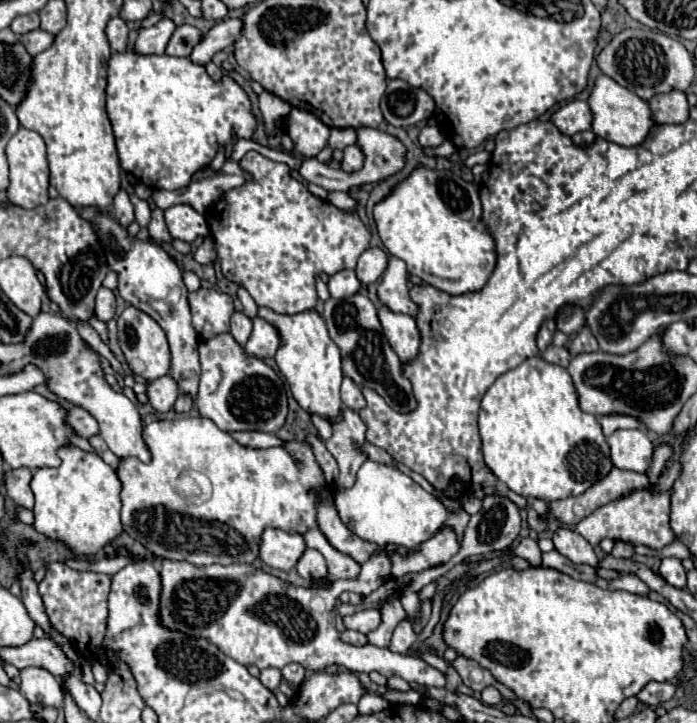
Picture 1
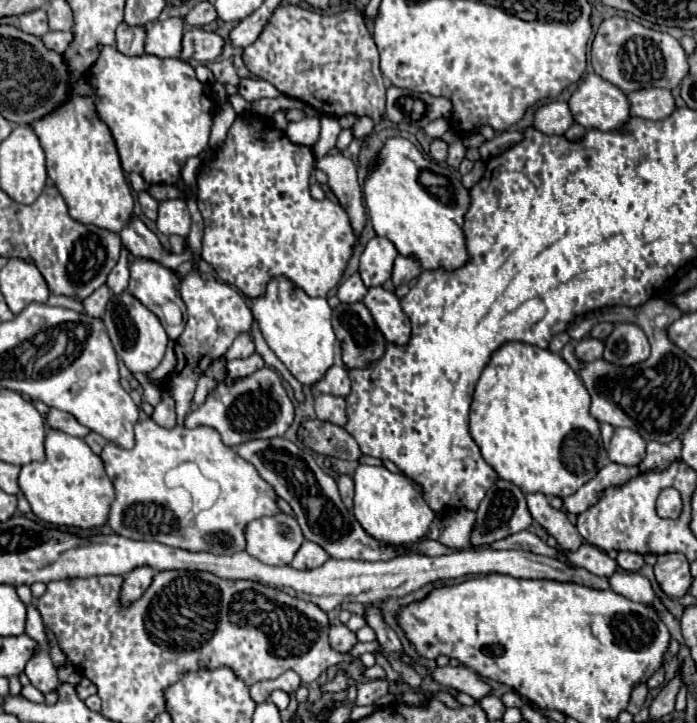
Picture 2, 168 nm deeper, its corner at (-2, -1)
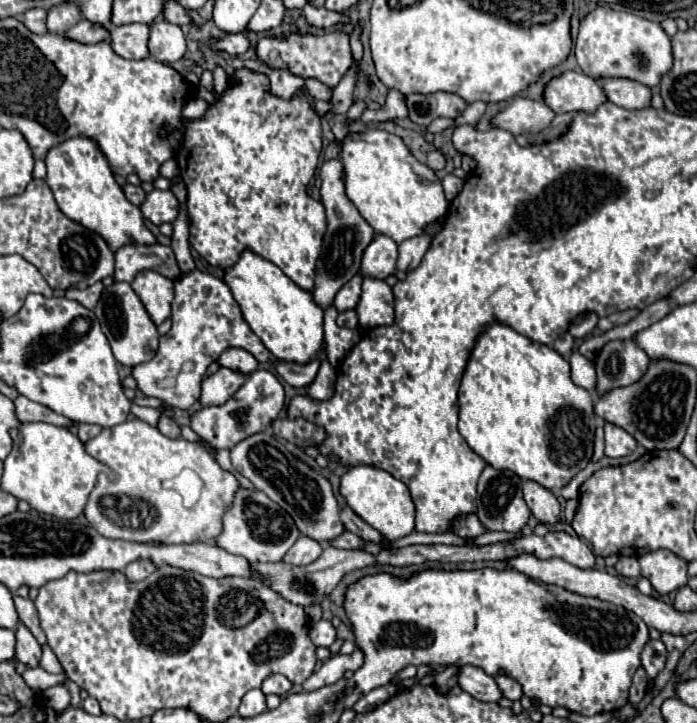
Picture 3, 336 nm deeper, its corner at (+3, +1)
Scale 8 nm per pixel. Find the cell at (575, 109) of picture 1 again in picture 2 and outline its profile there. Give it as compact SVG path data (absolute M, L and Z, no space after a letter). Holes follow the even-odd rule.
M550 102L534 114L534 128L544 134L564 134L574 124L566 102Z

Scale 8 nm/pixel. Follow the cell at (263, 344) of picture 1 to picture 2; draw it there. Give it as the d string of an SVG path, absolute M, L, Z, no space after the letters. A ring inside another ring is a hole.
M254 352L254 354L248 356L248 358L230 360L230 362L226 364L226 368L228 368L228 380L240 378L240 376L248 376L248 374L252 374L254 370L258 370L258 368L262 368L262 366L264 366L264 360L262 360L262 356L260 356L258 352Z

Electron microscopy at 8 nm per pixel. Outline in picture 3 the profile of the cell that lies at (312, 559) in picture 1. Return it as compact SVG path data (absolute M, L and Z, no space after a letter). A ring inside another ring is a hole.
M301 536L285 554L285 562L295 564L295 566L307 566L311 562L315 562L319 558L319 554L323 552L321 544L317 540L311 540L309 536Z

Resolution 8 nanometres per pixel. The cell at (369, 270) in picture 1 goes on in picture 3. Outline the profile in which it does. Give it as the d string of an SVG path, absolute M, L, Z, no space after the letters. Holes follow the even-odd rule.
M377 234L363 254L361 274L385 280L387 276L395 274L395 262L397 262L397 244L389 236Z

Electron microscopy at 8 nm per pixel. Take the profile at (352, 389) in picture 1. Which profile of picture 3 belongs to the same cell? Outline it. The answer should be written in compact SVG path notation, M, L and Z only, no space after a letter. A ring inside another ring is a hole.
M315 358L307 364L295 364L295 362L277 362L277 374L295 388L305 388L313 382L317 370L319 370L321 358Z

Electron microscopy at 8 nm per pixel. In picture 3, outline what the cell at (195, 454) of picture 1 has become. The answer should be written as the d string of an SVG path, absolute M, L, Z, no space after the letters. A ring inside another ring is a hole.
M131 418L113 428L103 428L101 434L85 442L85 450L93 458L111 466L117 474L115 482L109 482L105 474L99 474L97 484L85 504L85 518L99 534L133 542L157 540L163 544L209 542L219 536L223 528L221 516L227 512L227 508L231 508L233 496L239 490L239 482L233 474L219 468L203 444L187 442L185 438L171 440L147 422Z

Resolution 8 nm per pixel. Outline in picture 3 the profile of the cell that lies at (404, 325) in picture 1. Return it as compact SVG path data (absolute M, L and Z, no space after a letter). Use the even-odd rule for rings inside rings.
M363 278L363 294L357 304L357 316L361 328L375 328L393 324L393 292L391 286L383 280Z

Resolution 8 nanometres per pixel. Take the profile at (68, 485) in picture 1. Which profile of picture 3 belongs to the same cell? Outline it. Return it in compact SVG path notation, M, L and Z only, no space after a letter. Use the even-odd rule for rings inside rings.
M25 422L9 434L13 438L13 450L3 460L1 490L29 502L33 510L55 518L71 520L81 516L103 464L89 456L83 442L67 428L47 422Z

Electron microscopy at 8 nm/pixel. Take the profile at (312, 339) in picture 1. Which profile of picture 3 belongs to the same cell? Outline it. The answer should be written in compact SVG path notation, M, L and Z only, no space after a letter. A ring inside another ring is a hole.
M243 250L239 260L231 268L225 268L223 282L229 286L249 328L277 360L305 364L319 356L323 344L323 310L281 268L251 250Z

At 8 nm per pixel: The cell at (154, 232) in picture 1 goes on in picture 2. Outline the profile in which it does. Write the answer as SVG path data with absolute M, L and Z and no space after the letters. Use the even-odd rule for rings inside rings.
M140 192L138 196L140 200L140 206L142 206L142 212L146 214L146 218L150 218L152 222L156 222L156 214L158 214L158 202L148 194L148 192Z

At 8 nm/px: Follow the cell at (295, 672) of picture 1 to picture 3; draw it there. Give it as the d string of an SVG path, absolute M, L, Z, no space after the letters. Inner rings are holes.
M273 674L263 682L261 690L263 690L263 694L277 694L279 698L283 698L291 690L291 682L281 674Z

